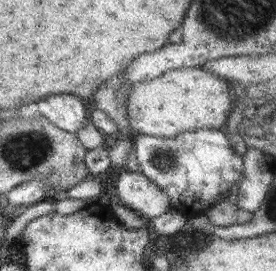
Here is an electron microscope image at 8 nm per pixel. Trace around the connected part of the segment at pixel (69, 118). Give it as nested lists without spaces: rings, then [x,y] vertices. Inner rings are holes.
[[[52,95],[36,105],[40,114],[64,131],[76,133],[85,124],[86,107],[78,96]]]

